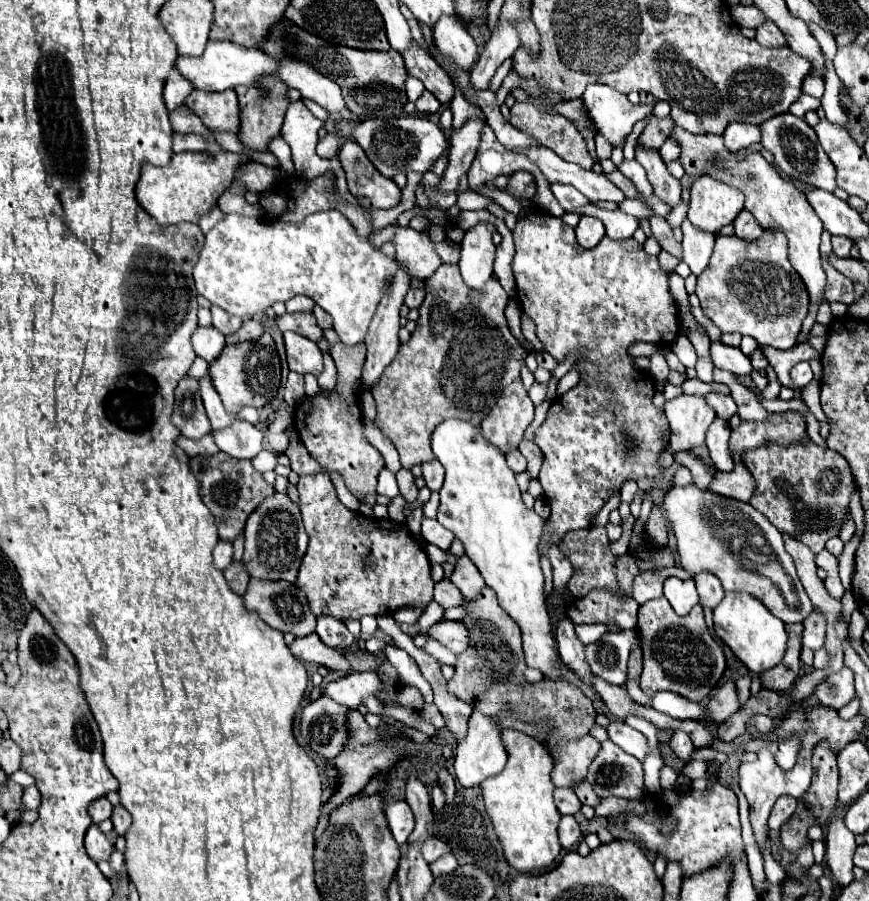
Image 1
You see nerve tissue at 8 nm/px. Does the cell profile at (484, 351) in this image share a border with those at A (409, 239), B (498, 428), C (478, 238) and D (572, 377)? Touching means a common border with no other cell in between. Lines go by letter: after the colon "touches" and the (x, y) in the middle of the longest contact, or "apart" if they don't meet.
A: touches (433, 273)
B: touches (497, 397)
C: touches (467, 284)
D: apart

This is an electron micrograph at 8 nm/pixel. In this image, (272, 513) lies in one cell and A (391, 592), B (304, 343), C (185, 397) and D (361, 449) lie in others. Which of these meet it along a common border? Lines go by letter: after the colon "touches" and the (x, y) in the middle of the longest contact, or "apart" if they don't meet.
A: touches (307, 543)
B: apart
C: apart
D: apart

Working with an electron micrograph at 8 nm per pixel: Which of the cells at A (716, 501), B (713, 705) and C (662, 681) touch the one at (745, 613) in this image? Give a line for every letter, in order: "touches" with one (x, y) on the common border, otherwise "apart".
A: touches (760, 603)
B: apart
C: touches (718, 640)

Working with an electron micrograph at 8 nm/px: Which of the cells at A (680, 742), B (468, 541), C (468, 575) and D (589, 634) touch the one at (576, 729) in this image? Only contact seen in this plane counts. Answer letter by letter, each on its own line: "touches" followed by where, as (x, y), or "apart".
A: apart
B: touches (513, 620)
C: touches (477, 595)
D: apart

